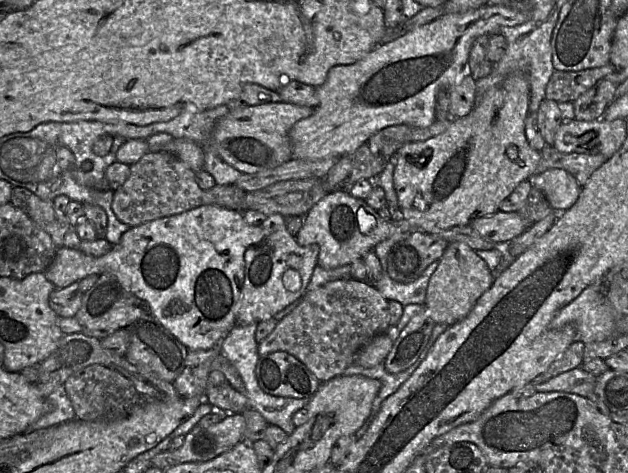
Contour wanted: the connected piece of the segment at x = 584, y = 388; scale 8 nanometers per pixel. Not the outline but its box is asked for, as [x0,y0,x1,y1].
[536,367,597,397]

